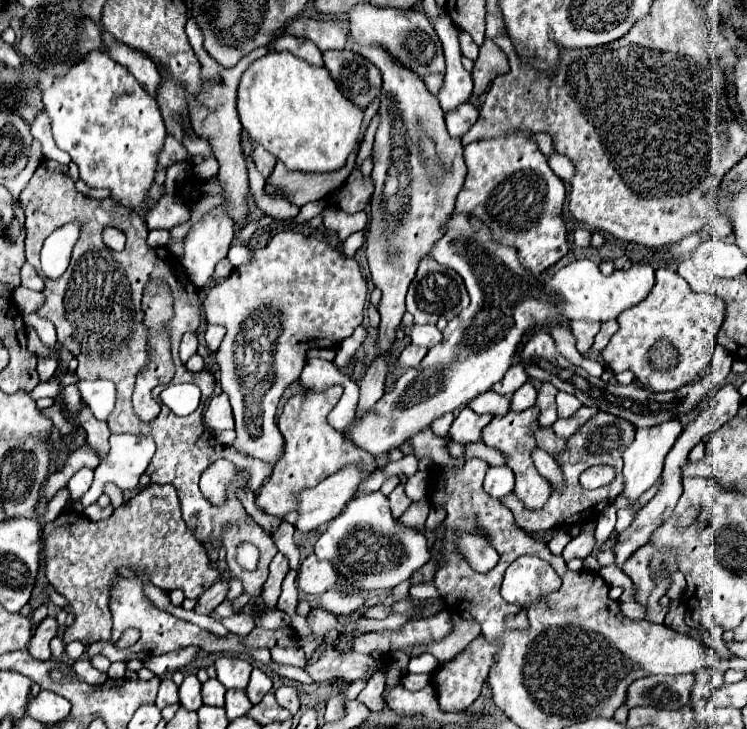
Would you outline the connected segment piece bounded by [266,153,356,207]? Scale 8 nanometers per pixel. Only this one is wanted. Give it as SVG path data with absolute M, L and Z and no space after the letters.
M356 153L350 155L348 163L334 171L334 173L300 173L300 171L288 171L280 161L276 163L274 171L270 173L266 187L272 187L274 191L268 193L270 197L284 197L296 207L304 207L310 201L326 199L334 189L338 189L348 175L354 169Z

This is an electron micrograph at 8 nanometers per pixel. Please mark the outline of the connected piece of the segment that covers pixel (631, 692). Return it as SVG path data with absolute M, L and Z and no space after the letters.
M652 675L636 679L628 687L626 707L660 707L660 709L682 709L688 705L694 675Z

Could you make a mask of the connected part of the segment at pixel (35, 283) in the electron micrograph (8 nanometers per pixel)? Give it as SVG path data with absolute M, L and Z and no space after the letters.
M28 263L22 267L22 287L28 287L32 291L42 291L44 288L44 280L38 277L36 269Z

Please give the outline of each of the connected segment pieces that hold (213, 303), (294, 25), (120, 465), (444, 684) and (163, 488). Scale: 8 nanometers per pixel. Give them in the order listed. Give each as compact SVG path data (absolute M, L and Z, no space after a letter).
M294 231L274 235L266 247L254 251L252 263L236 267L228 279L204 291L202 305L206 321L222 325L228 331L216 351L216 363L220 367L222 391L228 393L234 411L238 435L234 441L236 451L262 459L268 465L280 461L284 437L274 421L278 399L284 389L300 377L308 349L336 347L362 323L366 293L366 281L354 259L346 259L338 249L316 237L304 237Z
M296 17L290 21L284 29L286 35L302 37L314 41L322 51L328 49L344 49L346 45L346 33L348 33L348 21L346 19L308 19L308 17Z
M120 433L120 435L110 435L110 453L104 461L100 461L100 465L94 470L94 479L90 489L82 496L80 503L84 507L95 503L99 496L103 494L105 483L112 481L116 483L122 491L126 489L134 489L138 485L140 475L146 471L152 455L154 455L156 447L154 441L150 437L138 437L138 435L130 435L130 433Z
M480 635L480 637L476 637L454 661L450 661L450 663L446 663L446 665L440 665L440 667L436 669L436 673L432 675L432 685L436 687L440 707L442 707L446 713L466 711L466 709L476 701L476 697L480 695L482 683L484 683L486 677L488 677L490 667L494 665L496 651L498 651L496 645L488 643L488 641Z
M152 483L150 487L142 489L136 497L132 497L128 503L120 505L116 513L112 513L112 519L106 521L90 521L84 513L74 513L74 511L62 511L52 523L44 525L42 531L44 539L44 563L46 563L46 577L50 585L68 599L70 611L74 611L76 621L64 631L64 641L82 641L84 645L90 645L94 641L108 641L112 623L110 623L110 591L114 577L120 573L120 569L132 569L140 571L150 577L150 581L164 589L170 591L170 601L174 605L184 601L184 593L190 599L196 599L200 593L204 593L216 579L218 579L218 569L210 563L204 545L200 545L192 533L188 531L186 523L182 521L180 513L180 501L178 493L172 485L156 485Z

